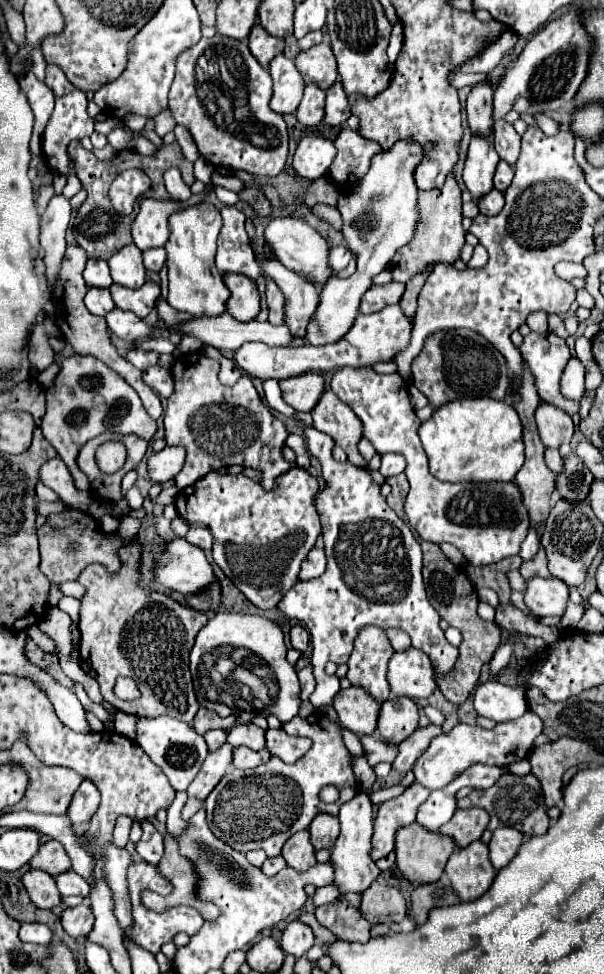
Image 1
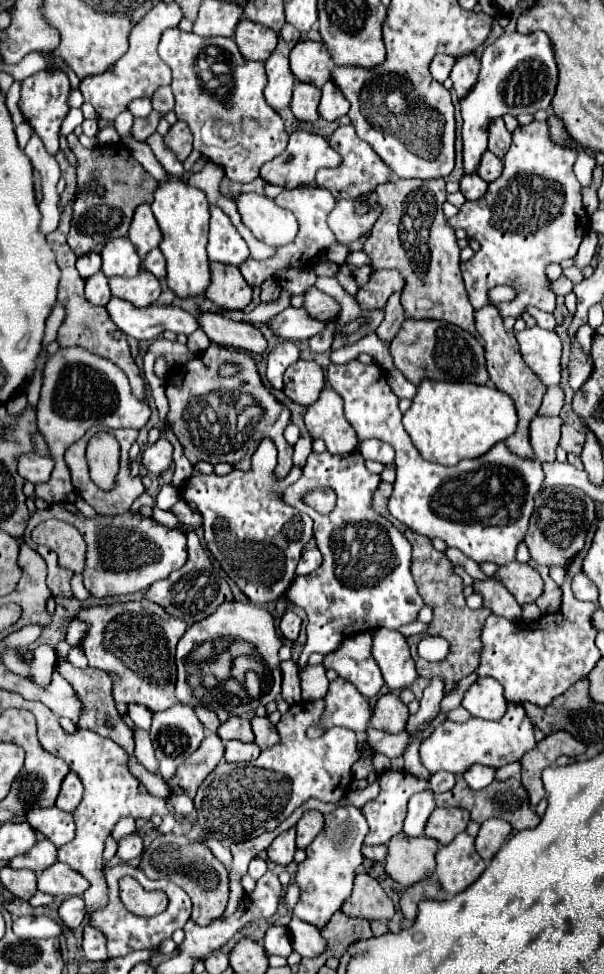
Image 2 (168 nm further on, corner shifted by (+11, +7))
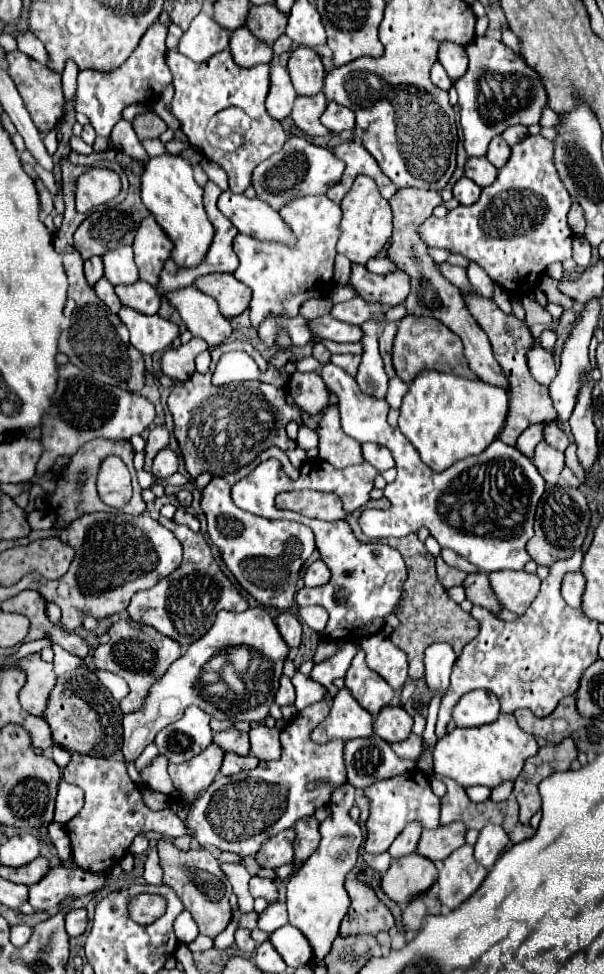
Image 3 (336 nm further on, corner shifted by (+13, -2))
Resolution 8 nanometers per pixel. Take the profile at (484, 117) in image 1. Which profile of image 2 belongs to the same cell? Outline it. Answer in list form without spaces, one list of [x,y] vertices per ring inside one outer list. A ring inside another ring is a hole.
[[[473,52],[467,54],[467,56],[457,56],[449,78],[453,80],[453,88],[455,88],[459,98],[463,98],[475,86],[477,76],[479,76],[479,60],[477,60],[477,56]]]

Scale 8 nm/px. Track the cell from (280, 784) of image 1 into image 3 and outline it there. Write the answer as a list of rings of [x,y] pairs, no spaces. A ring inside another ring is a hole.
[[[319,701],[303,711],[297,713],[297,717],[281,731],[281,757],[277,761],[259,761],[259,765],[253,771],[237,773],[237,775],[217,775],[215,781],[191,803],[189,815],[185,823],[193,829],[195,839],[201,845],[215,845],[221,851],[231,851],[241,857],[255,855],[259,847],[275,837],[277,833],[293,827],[299,819],[311,817],[317,809],[327,807],[331,803],[333,789],[339,785],[347,783],[347,771],[345,771],[345,761],[343,761],[343,747],[345,741],[335,739],[325,745],[317,745],[309,741],[309,725],[319,725],[325,717],[329,715],[329,703]],[[309,783],[317,783],[315,789],[309,789]]]

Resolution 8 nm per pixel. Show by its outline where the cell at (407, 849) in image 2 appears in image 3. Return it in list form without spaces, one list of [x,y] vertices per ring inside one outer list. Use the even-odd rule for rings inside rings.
[[[411,853],[411,855],[405,855],[401,859],[395,859],[391,863],[389,871],[381,879],[381,887],[387,893],[387,897],[393,899],[395,903],[409,903],[413,897],[425,893],[435,883],[435,879],[437,879],[437,867],[435,867],[435,863],[431,859],[425,859],[419,853]]]

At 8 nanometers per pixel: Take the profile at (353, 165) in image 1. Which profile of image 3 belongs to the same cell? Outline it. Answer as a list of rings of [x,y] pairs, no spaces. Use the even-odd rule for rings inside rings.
[[[359,141],[339,143],[333,149],[333,153],[335,153],[337,159],[345,161],[347,167],[343,171],[341,183],[333,185],[327,191],[327,195],[329,195],[331,201],[341,203],[343,197],[349,193],[349,189],[351,189],[351,185],[353,185],[353,181],[355,181],[357,175],[369,175],[377,183],[377,187],[379,187],[379,191],[381,191],[381,195],[385,199],[389,199],[397,191],[397,187],[381,173],[381,169],[377,169],[377,163],[373,161],[373,157],[369,157],[369,151],[365,151],[365,147]]]

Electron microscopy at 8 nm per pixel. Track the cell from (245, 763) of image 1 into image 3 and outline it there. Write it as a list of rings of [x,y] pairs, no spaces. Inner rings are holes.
[[[225,753],[225,759],[223,759],[223,767],[221,767],[221,773],[223,775],[235,775],[239,771],[249,771],[249,769],[255,769],[259,763],[259,759],[249,753],[249,755],[237,755],[237,753]]]

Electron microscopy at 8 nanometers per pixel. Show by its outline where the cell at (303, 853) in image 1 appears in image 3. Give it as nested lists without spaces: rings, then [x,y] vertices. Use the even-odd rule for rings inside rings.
[[[287,829],[281,831],[277,837],[271,837],[261,849],[257,851],[257,863],[265,869],[277,869],[293,861],[293,839],[295,831]]]

